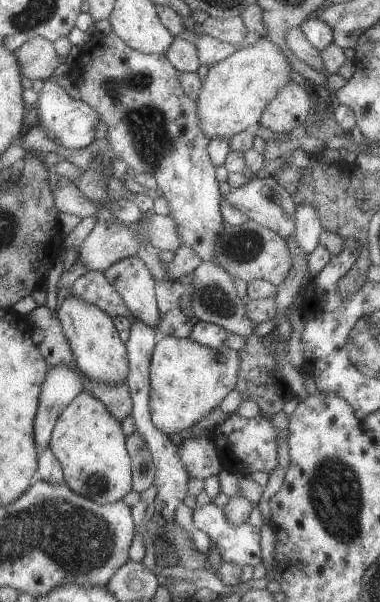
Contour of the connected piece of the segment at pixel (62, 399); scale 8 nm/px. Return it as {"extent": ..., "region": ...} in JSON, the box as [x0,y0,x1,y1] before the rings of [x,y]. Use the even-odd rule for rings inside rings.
{"extent":[34,365,84,452],"region":[[[68,365],[49,369],[40,391],[38,411],[34,419],[34,443],[38,452],[48,449],[52,431],[60,413],[83,392],[84,383],[78,371]]]}

